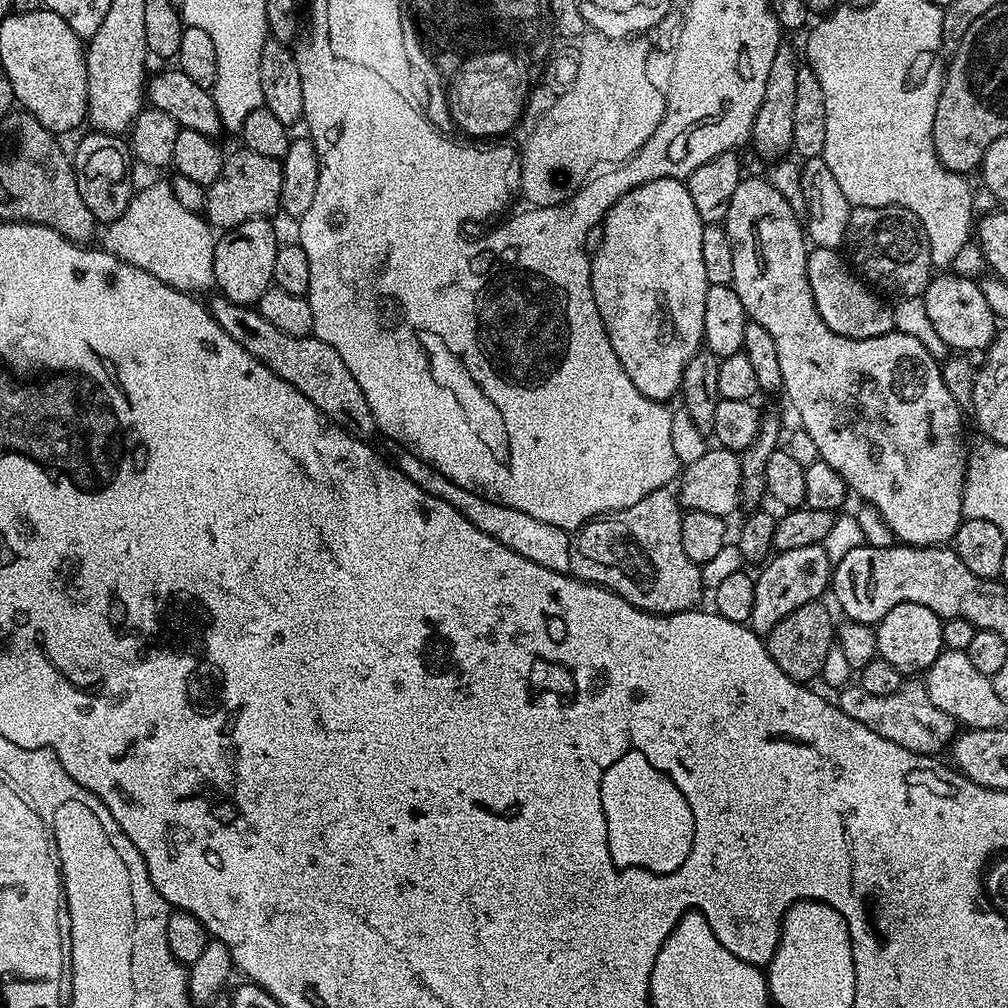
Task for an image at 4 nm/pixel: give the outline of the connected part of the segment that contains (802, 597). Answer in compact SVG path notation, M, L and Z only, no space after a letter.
M823 544L814 546L798 546L798 550L786 550L776 552L759 569L760 576L755 577L754 586L754 614L750 621L750 627L757 636L764 638L786 614L794 614L798 606L802 606L811 600L820 600L823 592L830 588L830 577L834 562L826 554Z

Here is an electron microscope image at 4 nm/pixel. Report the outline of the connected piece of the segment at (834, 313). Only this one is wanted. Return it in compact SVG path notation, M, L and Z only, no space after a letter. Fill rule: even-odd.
M813 247L808 254L808 281L822 314L822 322L843 336L849 335L850 329L860 336L879 336L890 324L890 312L880 305L881 297L853 269L849 261L834 248ZM864 316L868 320L864 320ZM848 324L852 328L848 328Z

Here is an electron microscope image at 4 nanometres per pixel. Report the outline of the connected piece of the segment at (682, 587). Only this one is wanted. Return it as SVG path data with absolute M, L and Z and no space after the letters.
M659 488L654 490L654 494L646 494L646 498L642 498L642 502L634 502L634 506L619 508L617 512L605 512L571 533L568 541L570 573L577 580L610 590L618 594L618 598L655 616L670 617L676 612L693 611L699 605L696 603L700 600L702 568L686 558L686 549L682 547L683 521L684 512L677 493L668 488Z

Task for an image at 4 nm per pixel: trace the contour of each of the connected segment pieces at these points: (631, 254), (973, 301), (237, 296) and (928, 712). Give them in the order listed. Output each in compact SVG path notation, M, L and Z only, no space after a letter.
M669 176L654 178L622 194L604 215L602 225L601 245L590 256L594 306L598 306L610 346L614 346L618 362L622 362L622 370L630 374L630 382L634 382L646 398L671 401L671 396L675 397L680 391L686 362L690 362L695 352L701 351L704 342L706 290L709 286L702 259L702 234L706 225L694 207L687 183Z
M933 275L924 291L923 300L935 333L950 350L960 354L973 354L972 352L976 351L979 353L987 349L997 334L998 321L986 302L986 294L982 294L975 279L972 281L964 276Z
M268 218L247 220L242 222L242 226L227 229L217 239L214 250L215 287L219 295L230 298L230 302L259 305L262 294L266 294L266 290L273 287L272 275L278 241L272 223Z
M905 683L894 694L886 696L866 696L859 686L845 686L839 689L838 707L844 711L854 722L862 722L874 734L882 734L882 738L890 738L890 742L898 742L911 752L923 756L935 757L951 745L958 732L958 725L946 710L938 710L934 702L930 702L928 692L923 683Z

